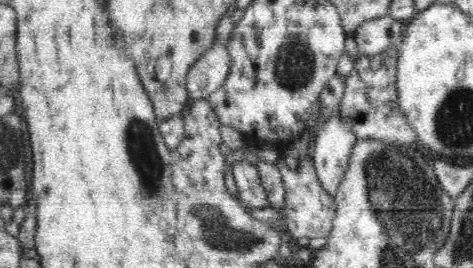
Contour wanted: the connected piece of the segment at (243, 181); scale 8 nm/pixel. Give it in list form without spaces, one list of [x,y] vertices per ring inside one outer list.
[[[245,160],[233,162],[229,181],[233,192],[245,207],[269,206],[267,192],[261,183],[256,165],[247,163]]]

